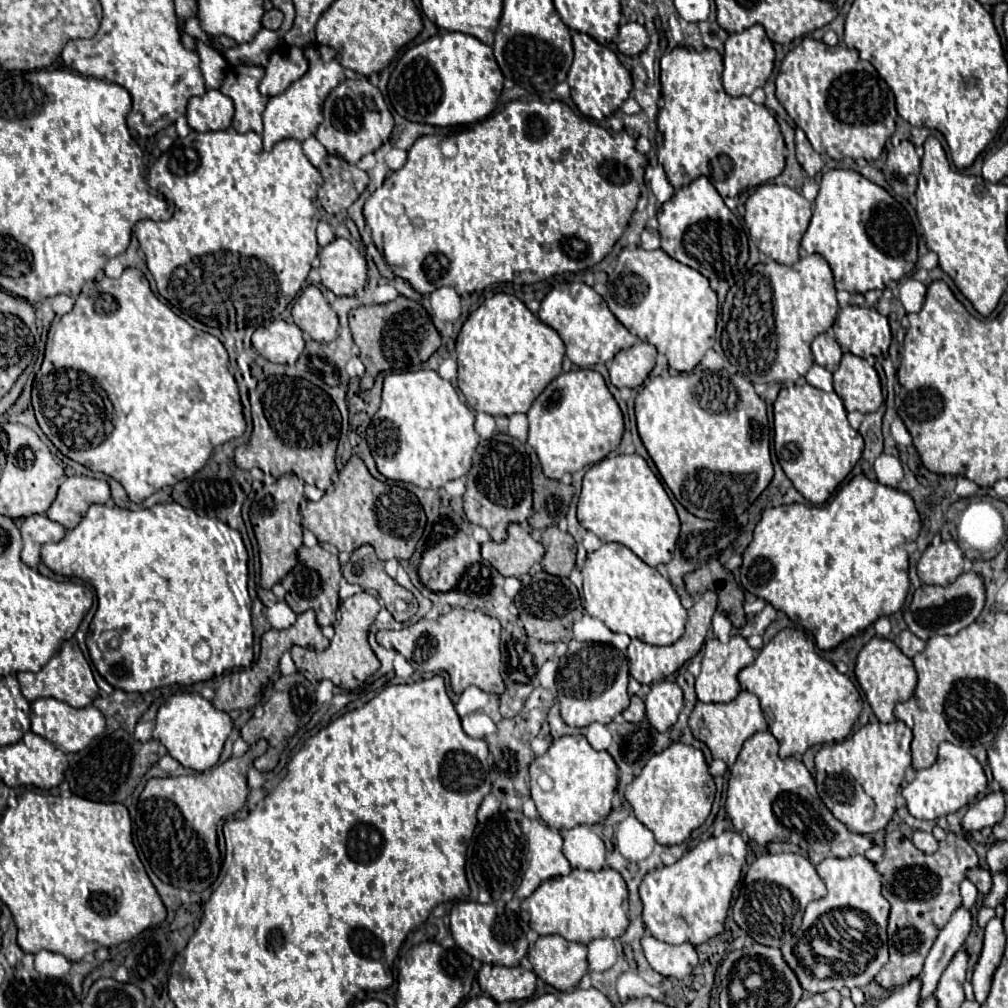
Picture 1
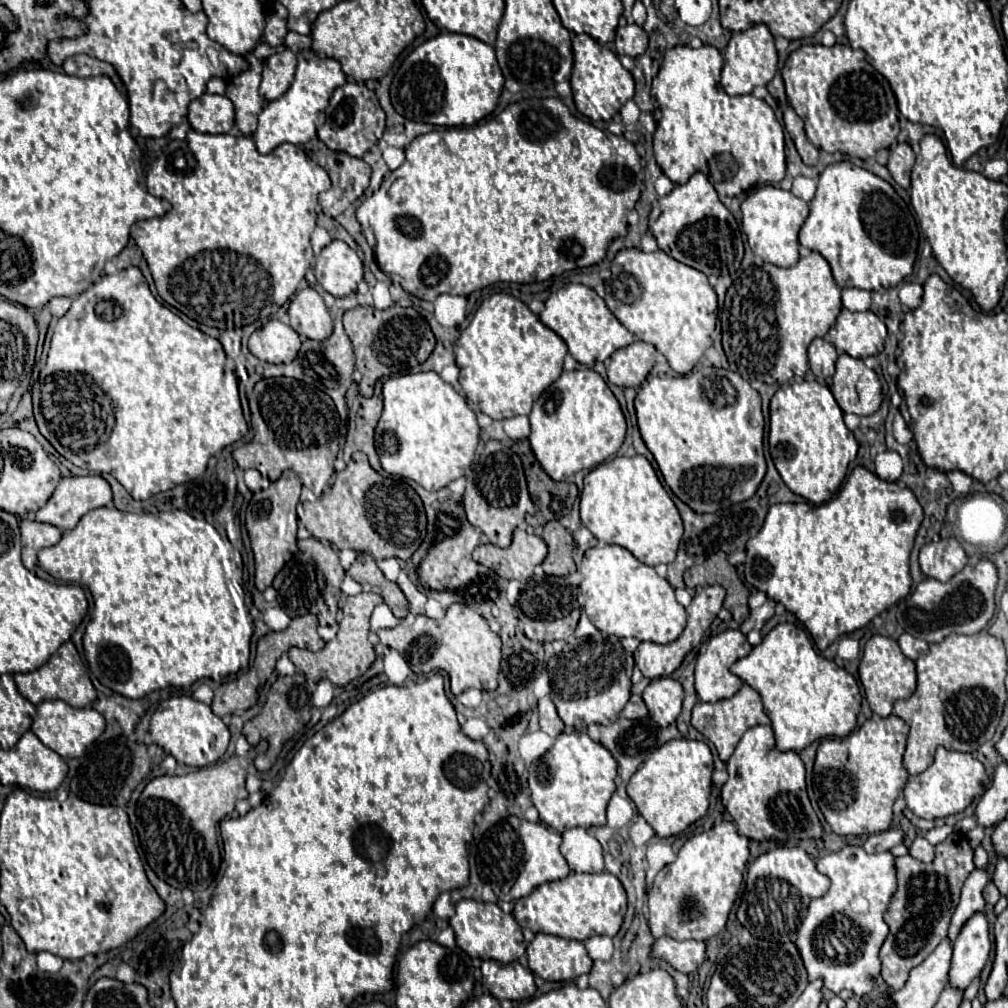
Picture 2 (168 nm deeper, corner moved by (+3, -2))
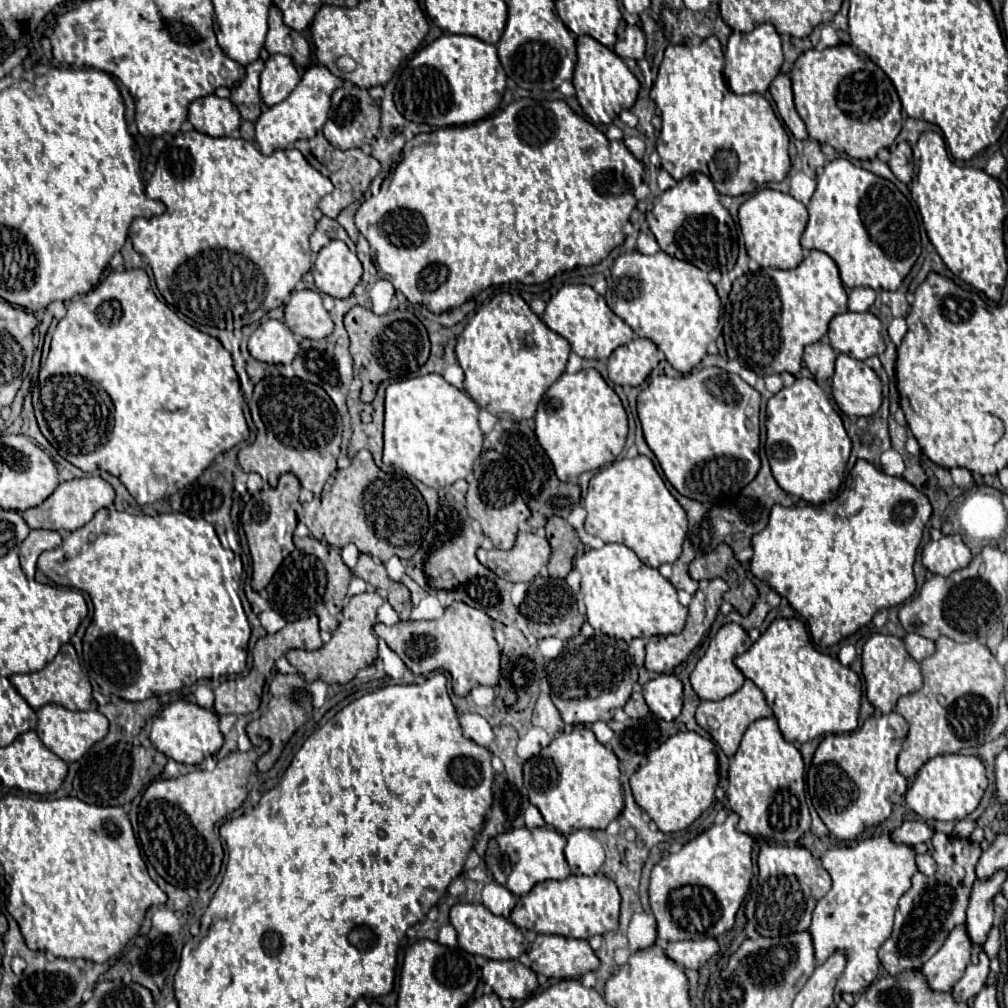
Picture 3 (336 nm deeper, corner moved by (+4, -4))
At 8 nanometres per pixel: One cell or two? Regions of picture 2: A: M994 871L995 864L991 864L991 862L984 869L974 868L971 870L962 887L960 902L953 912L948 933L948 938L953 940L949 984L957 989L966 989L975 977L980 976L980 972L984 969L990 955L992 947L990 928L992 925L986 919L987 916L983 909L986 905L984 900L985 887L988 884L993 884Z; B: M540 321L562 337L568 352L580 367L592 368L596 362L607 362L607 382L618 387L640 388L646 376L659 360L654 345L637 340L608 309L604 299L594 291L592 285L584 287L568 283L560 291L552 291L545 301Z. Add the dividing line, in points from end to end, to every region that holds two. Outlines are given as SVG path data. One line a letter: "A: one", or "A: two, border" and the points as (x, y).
A: two, border (982, 911), (977, 910), (961, 925), (954, 940)
B: two, border (635, 339), (629, 344), (618, 348), (607, 361)

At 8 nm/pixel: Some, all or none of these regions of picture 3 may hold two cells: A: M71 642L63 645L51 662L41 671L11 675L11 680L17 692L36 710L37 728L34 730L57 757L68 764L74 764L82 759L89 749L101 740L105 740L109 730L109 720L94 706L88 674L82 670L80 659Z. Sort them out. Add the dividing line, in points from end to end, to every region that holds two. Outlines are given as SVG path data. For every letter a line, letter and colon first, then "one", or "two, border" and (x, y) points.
A: two, border (94, 706), (85, 710), (70, 710), (60, 704), (51, 702), (35, 709)

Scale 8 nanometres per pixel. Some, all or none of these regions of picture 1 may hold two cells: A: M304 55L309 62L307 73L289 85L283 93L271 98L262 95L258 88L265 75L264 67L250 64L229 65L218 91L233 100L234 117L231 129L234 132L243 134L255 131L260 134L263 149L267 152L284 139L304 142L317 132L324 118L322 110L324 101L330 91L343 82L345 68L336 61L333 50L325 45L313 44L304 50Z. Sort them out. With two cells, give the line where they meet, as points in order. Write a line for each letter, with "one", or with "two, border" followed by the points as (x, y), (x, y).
A: two, border (268, 98), (261, 116), (263, 125), (261, 134)

